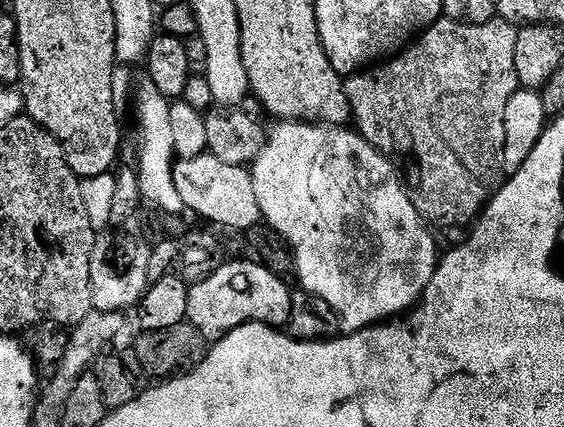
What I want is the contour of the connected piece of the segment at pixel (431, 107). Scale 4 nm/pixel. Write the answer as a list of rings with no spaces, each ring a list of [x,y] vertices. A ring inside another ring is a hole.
[[[440,18],[418,39],[408,44],[402,52],[390,57],[378,66],[368,67],[366,70],[360,70],[346,77],[347,97],[349,98],[351,120],[354,127],[364,140],[369,141],[384,156],[388,158],[400,156],[407,163],[405,184],[409,189],[413,206],[417,210],[417,214],[421,214],[423,221],[436,229],[438,229],[437,227],[459,228],[462,224],[467,223],[470,225],[505,183],[505,169],[503,167],[505,162],[505,106],[509,106],[509,98],[513,98],[513,94],[520,91],[517,65],[513,62],[513,49],[515,47],[517,47],[516,25],[502,18],[490,20],[481,26],[469,26],[461,22]]]

